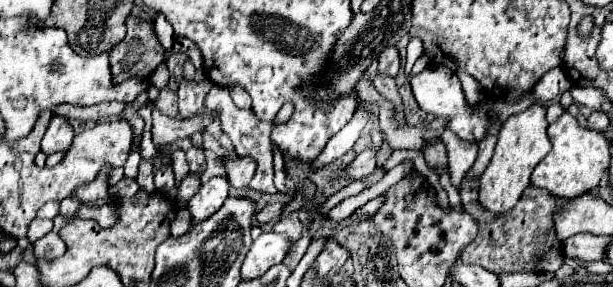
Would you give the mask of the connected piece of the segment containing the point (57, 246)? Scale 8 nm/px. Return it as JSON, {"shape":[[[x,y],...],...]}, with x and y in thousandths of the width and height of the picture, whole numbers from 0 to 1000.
{"shape":[[[96,746],[88,763],[86,805],[80,805],[73,826],[60,833],[54,847],[54,902],[57,909],[86,909],[93,895],[103,895],[106,854],[96,826],[96,798],[109,777],[108,756]]]}

